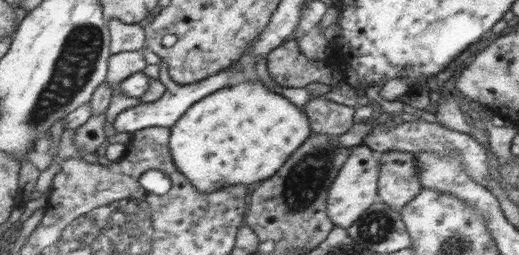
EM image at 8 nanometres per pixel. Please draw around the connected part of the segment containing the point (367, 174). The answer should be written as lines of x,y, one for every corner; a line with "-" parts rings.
361,144
351,147
348,159
336,175
332,187
327,193
327,214
333,226
348,229
348,227
373,203
377,201
379,194
378,184
380,175
380,155
368,146

